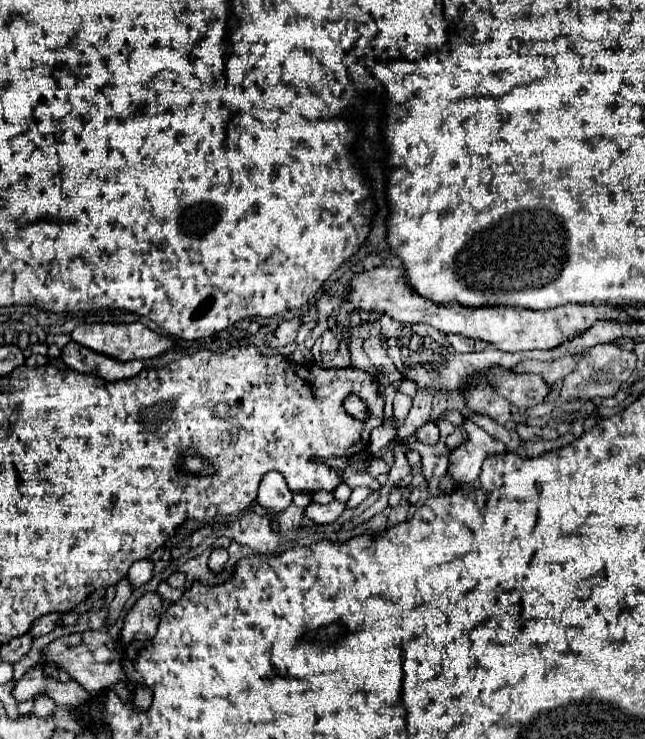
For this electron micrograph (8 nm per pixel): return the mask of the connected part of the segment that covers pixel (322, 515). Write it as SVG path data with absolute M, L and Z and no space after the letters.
M330 501L328 505L318 505L318 503L310 503L304 509L304 515L308 519L312 519L314 523L332 523L340 517L340 513L346 509L344 501Z

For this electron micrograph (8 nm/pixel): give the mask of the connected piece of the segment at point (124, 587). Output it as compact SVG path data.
M122 577L122 579L120 579L120 583L116 585L116 597L114 597L112 605L110 605L108 623L114 623L114 621L116 621L116 617L120 615L120 611L122 611L124 603L128 601L128 597L130 597L130 595L132 595L132 585L130 585L128 577Z

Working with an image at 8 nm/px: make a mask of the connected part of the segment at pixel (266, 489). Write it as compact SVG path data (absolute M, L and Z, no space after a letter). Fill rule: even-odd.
M270 471L262 477L258 487L258 503L274 513L282 513L292 503L292 493L278 471Z

